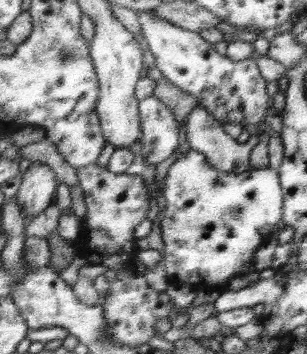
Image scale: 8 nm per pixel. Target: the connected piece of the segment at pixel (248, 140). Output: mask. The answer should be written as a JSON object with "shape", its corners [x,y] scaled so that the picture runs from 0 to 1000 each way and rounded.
{"shape":[[[661,291],[619,322],[612,342],[609,395],[622,418],[674,435],[684,455],[720,480],[752,492],[805,489],[814,477],[814,446],[824,415],[844,398],[844,379],[798,384],[788,393],[765,393],[739,379],[713,333]]]}

